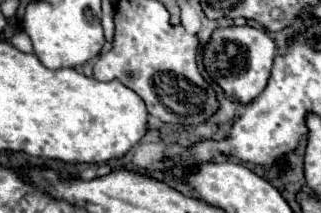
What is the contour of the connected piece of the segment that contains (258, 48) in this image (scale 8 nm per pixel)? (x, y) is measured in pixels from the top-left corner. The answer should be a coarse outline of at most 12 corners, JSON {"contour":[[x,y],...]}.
{"contour":[[220,27],[204,65],[224,93],[256,99],[276,43],[264,29]]}

